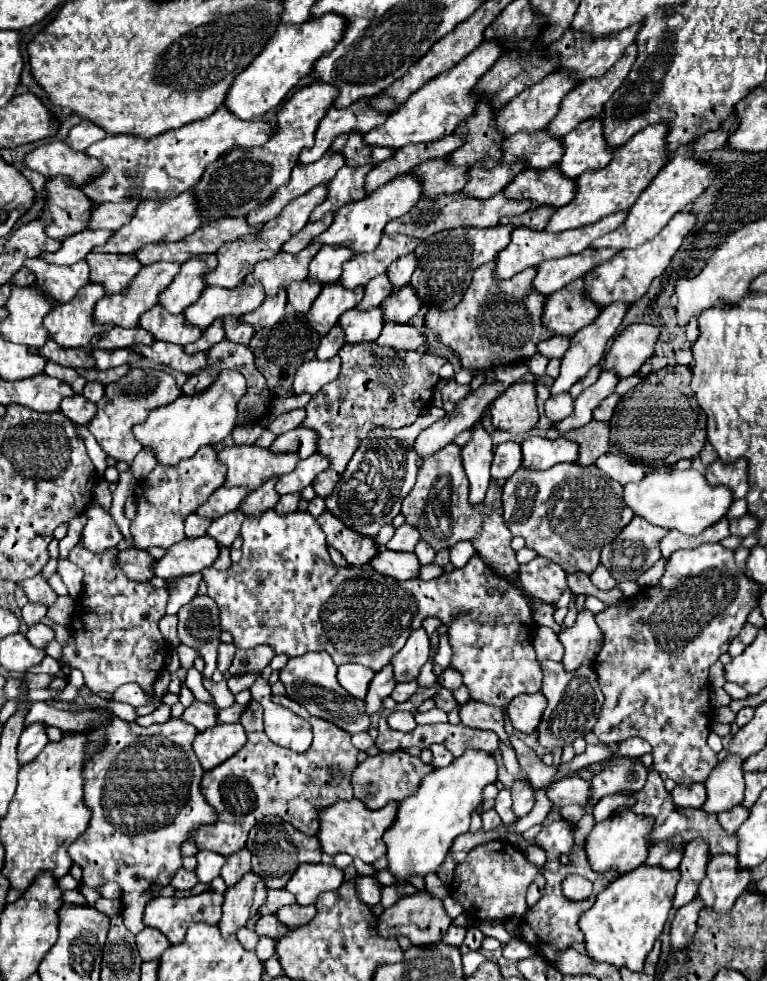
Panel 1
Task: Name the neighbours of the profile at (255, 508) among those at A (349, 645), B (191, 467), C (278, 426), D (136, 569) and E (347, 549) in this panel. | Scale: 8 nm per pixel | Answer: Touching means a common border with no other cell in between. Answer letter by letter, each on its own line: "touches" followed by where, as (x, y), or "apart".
A: touches (260, 513)
B: apart
C: apart
D: apart
E: apart

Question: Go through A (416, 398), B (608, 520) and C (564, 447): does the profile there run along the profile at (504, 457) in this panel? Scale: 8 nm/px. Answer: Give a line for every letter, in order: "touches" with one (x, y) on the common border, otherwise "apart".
A: apart
B: touches (514, 473)
C: touches (522, 455)

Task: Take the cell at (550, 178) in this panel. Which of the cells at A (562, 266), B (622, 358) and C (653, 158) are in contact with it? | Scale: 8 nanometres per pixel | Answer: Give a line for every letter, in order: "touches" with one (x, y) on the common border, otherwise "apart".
A: apart
B: apart
C: touches (573, 198)

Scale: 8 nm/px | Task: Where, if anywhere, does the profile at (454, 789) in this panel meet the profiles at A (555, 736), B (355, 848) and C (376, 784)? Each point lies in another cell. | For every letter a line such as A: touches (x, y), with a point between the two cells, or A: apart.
A: apart
B: touches (389, 828)
C: touches (416, 787)

